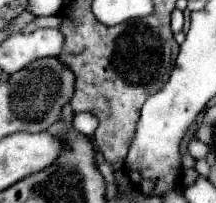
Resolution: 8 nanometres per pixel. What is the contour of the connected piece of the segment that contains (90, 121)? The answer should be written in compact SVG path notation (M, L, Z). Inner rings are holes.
M79 112L79 114L75 114L75 118L73 118L73 126L77 126L77 130L81 132L81 134L87 134L89 138L93 136L93 130L97 128L97 118L93 116L93 114L87 114L87 112Z

